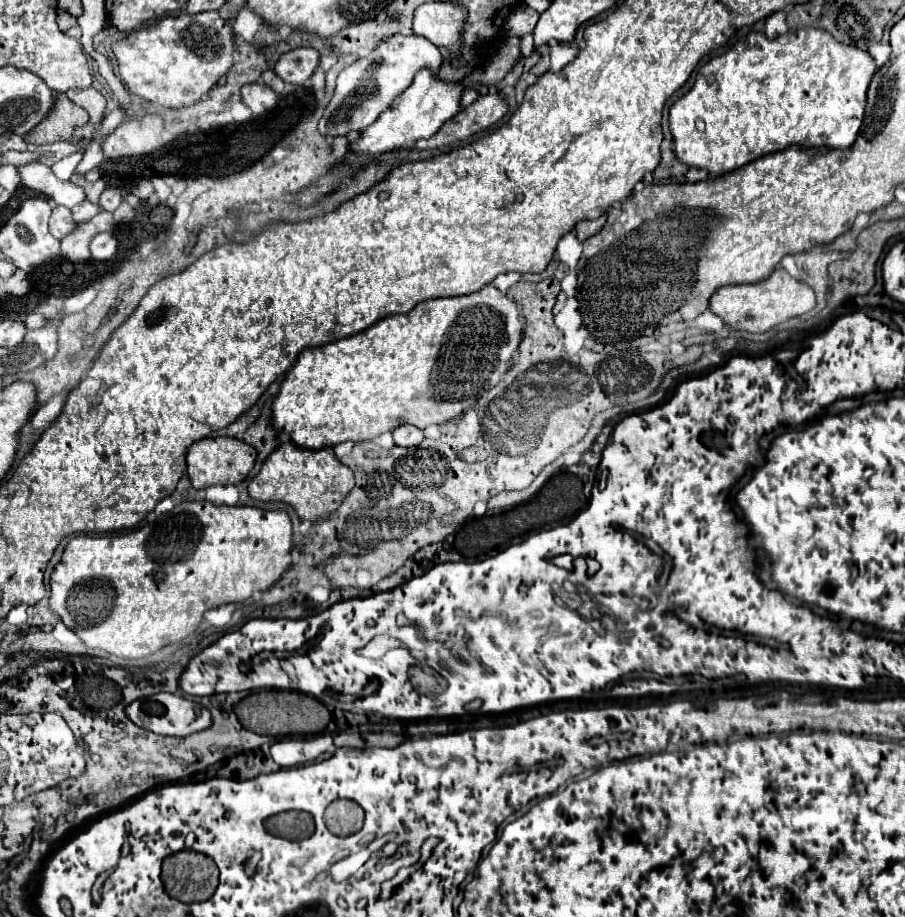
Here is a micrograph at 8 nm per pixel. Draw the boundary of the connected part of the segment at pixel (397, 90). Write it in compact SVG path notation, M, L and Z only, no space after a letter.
M394 34L390 40L380 42L366 58L356 60L338 74L336 92L326 106L326 126L320 126L324 136L346 136L350 130L364 130L378 120L378 116L402 94L414 80L420 68L440 68L442 54L438 46L424 36Z

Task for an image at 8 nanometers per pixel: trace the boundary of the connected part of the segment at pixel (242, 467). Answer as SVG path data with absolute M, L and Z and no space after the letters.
M230 436L202 438L194 442L186 452L186 474L196 490L212 484L240 484L252 470L254 460L256 460L256 450L238 438Z

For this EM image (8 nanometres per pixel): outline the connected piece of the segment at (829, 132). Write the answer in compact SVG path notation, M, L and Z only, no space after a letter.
M802 28L772 40L762 32L752 32L728 52L702 66L694 88L672 104L668 122L674 154L678 162L690 168L722 176L760 156L786 150L792 144L802 148L848 148L862 126L866 90L874 72L876 64L868 52L836 42L826 30Z

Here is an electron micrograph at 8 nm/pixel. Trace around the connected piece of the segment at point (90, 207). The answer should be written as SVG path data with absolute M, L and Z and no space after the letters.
M86 200L84 204L72 208L72 218L74 218L76 224L84 224L84 222L88 222L90 218L94 218L98 212L100 212L100 208L98 208L96 204L92 204L92 202Z

